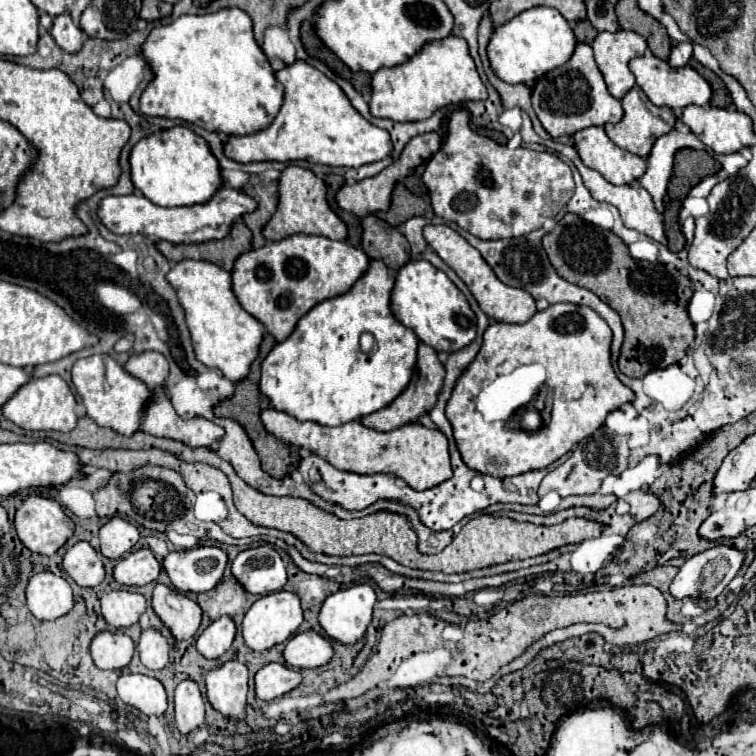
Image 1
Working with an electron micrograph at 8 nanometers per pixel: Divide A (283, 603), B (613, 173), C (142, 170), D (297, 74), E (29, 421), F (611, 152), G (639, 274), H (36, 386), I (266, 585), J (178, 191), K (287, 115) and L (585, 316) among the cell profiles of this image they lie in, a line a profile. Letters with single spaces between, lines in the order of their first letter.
A
B F
C J
D K
E H
G
I
L

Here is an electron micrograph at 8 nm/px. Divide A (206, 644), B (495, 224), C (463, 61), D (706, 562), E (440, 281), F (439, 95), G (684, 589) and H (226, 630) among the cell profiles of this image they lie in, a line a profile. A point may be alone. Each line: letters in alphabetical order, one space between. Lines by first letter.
A H
B
C F
D G
E

